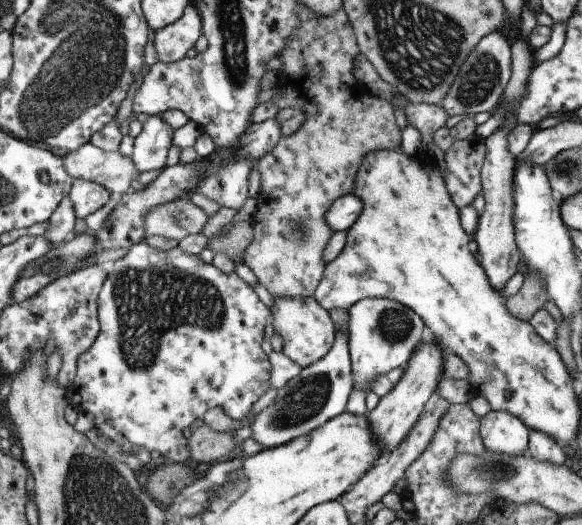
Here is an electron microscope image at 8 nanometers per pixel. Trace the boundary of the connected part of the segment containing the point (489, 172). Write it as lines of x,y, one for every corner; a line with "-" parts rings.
514,120
504,122
496,134
485,139
485,158
480,170
481,192
484,196
484,210
477,219
477,226
472,240
476,242
478,252
482,258
480,266
488,278
488,284
494,290
501,291
506,281
518,270
518,262
521,261
516,244
514,244
514,231
512,228
512,178
516,164
514,156
508,152
506,136
510,130
517,126

